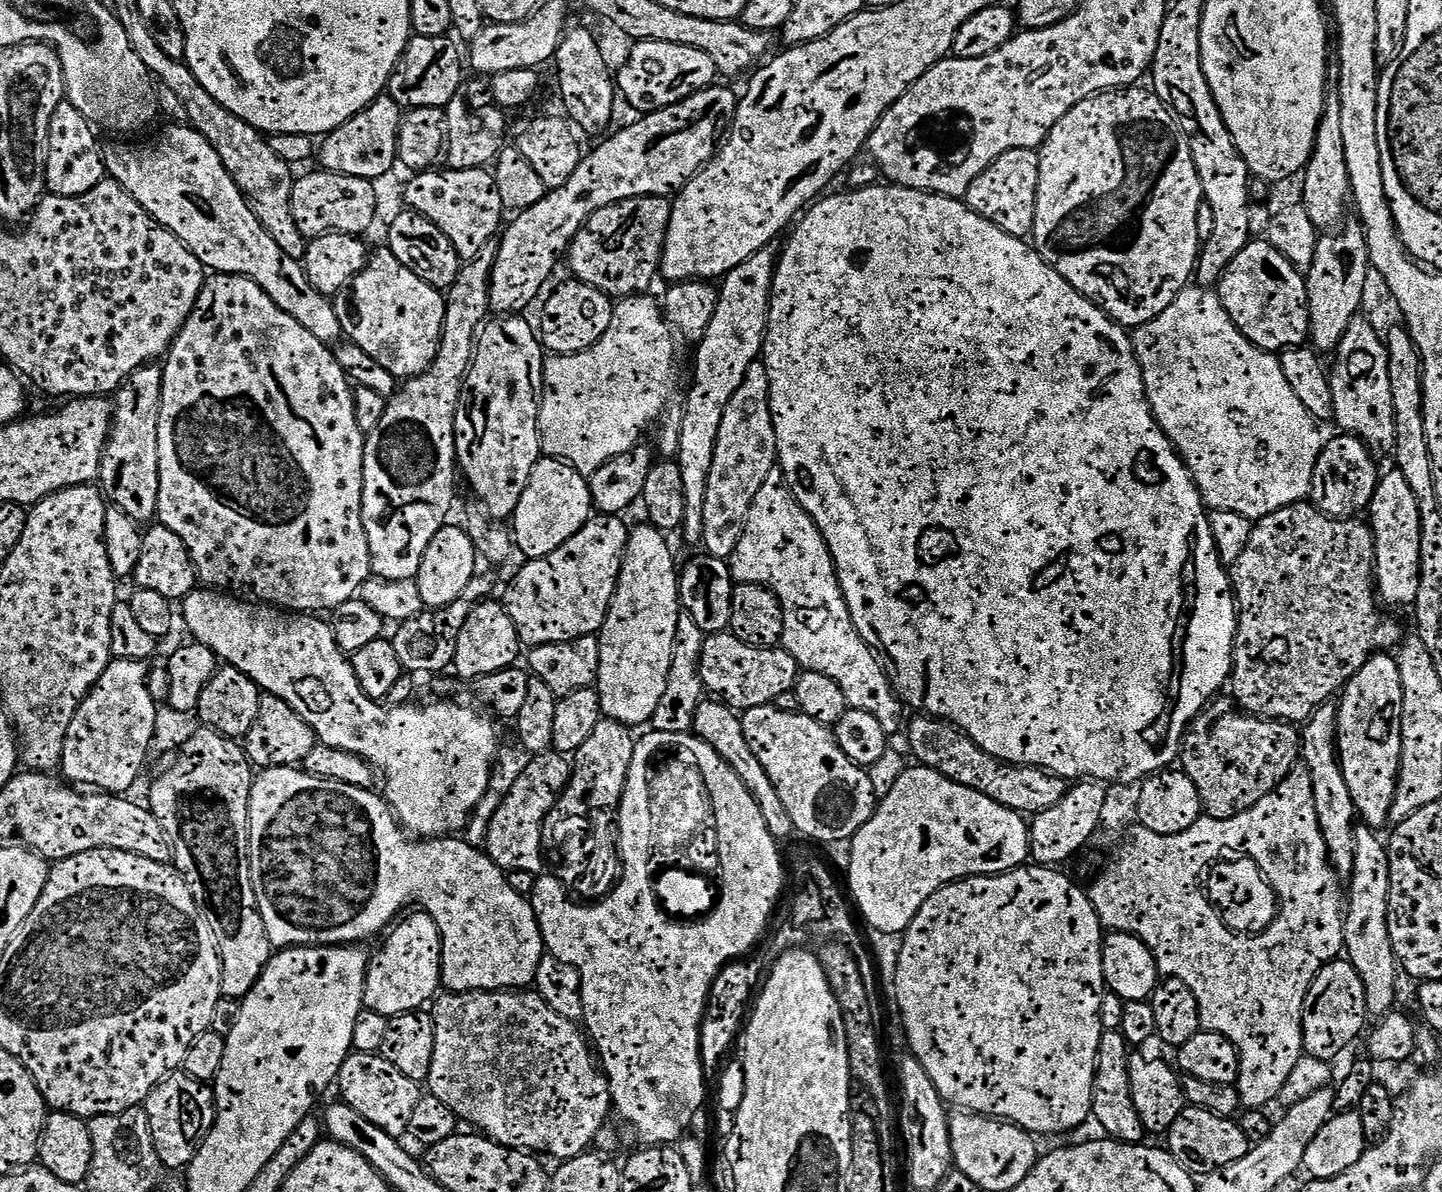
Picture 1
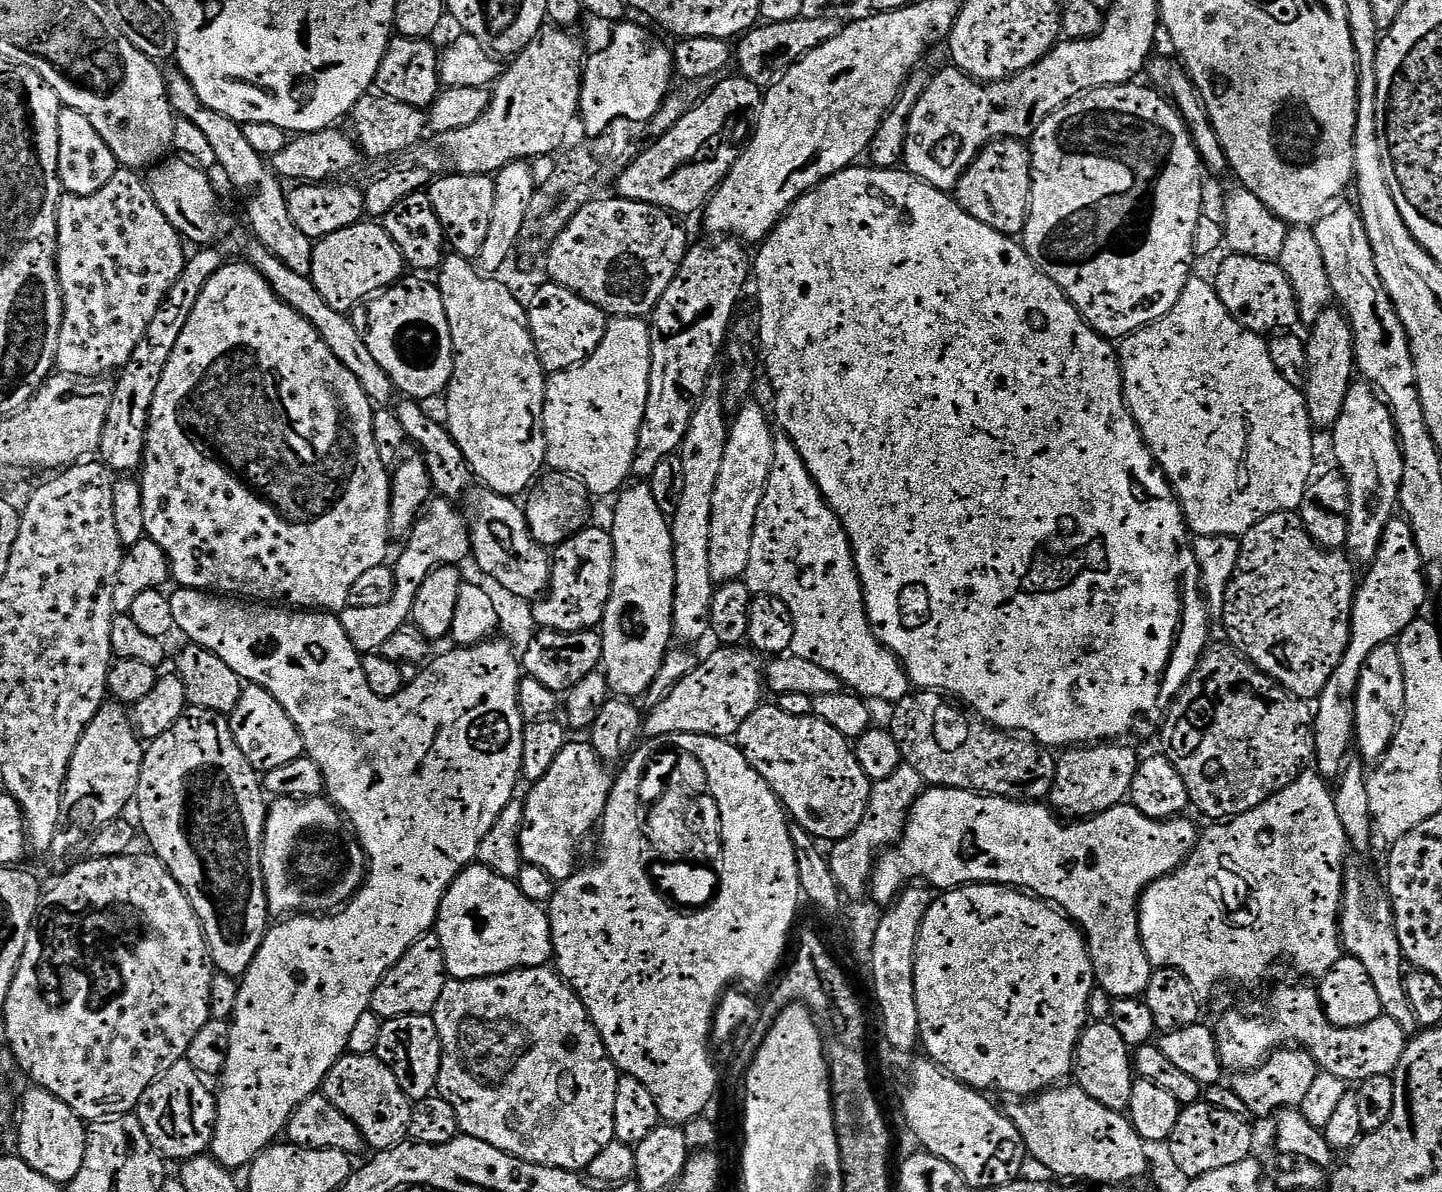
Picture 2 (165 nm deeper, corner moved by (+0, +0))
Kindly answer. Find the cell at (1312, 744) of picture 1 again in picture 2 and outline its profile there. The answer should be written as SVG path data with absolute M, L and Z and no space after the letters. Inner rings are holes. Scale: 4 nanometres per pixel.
M1392 518L1384 527L1382 539L1372 563L1367 569L1368 572L1359 581L1356 590L1356 599L1352 601L1352 633L1348 639L1348 645L1344 651L1342 662L1330 674L1330 682L1321 690L1318 699L1314 704L1314 719L1312 721L1312 746L1314 749L1314 768L1325 778L1339 777L1345 771L1344 759L1348 756L1348 747L1351 749L1354 744L1354 733L1356 730L1356 687L1358 678L1362 674L1362 666L1366 658L1370 658L1372 651L1383 644L1391 644L1399 637L1406 626L1410 626L1412 620L1417 619L1420 607L1424 604L1424 567L1426 561L1420 555L1416 545L1416 536L1408 525L1407 519Z

